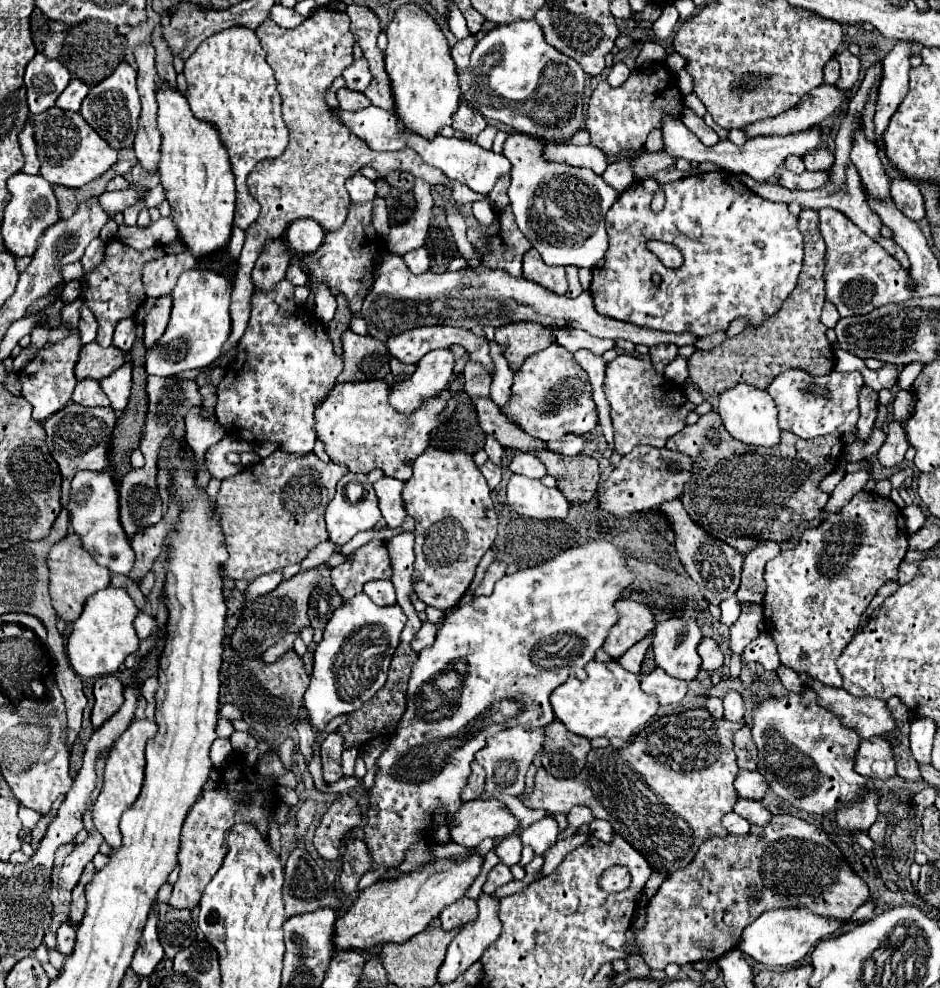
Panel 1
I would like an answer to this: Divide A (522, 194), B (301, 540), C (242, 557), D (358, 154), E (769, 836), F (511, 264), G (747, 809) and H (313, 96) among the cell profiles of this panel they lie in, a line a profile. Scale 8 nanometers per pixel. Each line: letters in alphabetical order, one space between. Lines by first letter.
A
B C
D H
E
F
G

